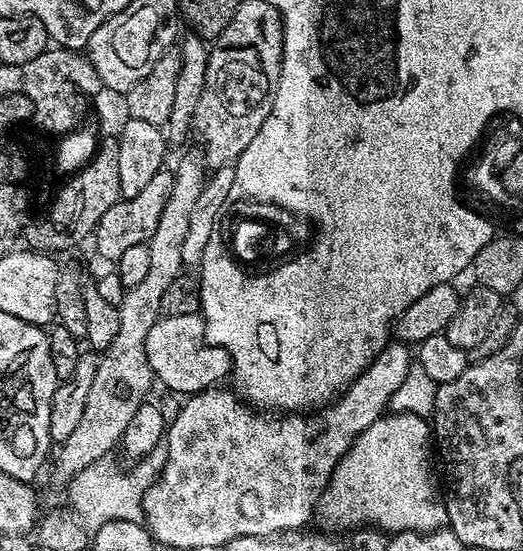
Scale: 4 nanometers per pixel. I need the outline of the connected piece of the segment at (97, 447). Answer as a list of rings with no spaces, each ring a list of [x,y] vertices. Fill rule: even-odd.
[[[196,152],[180,158],[178,169],[175,168],[173,174],[172,195],[168,195],[168,203],[160,214],[160,227],[156,227],[156,232],[148,243],[149,270],[138,286],[126,290],[123,302],[118,305],[120,328],[116,339],[112,339],[110,346],[98,357],[84,416],[72,430],[72,435],[61,442],[59,449],[62,450],[54,461],[54,477],[62,483],[68,483],[89,464],[112,453],[114,445],[116,447],[121,442],[124,431],[128,431],[132,415],[136,415],[136,411],[147,404],[149,397],[146,396],[149,395],[150,388],[155,388],[156,378],[146,354],[148,331],[152,331],[159,317],[163,316],[160,299],[164,299],[164,290],[172,283],[172,279],[184,271],[184,239],[188,236],[196,199],[206,186],[208,169],[203,158]]]

